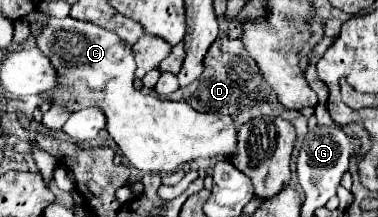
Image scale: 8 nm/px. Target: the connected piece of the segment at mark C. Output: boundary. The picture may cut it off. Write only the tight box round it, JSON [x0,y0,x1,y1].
[36,17,236,173]

